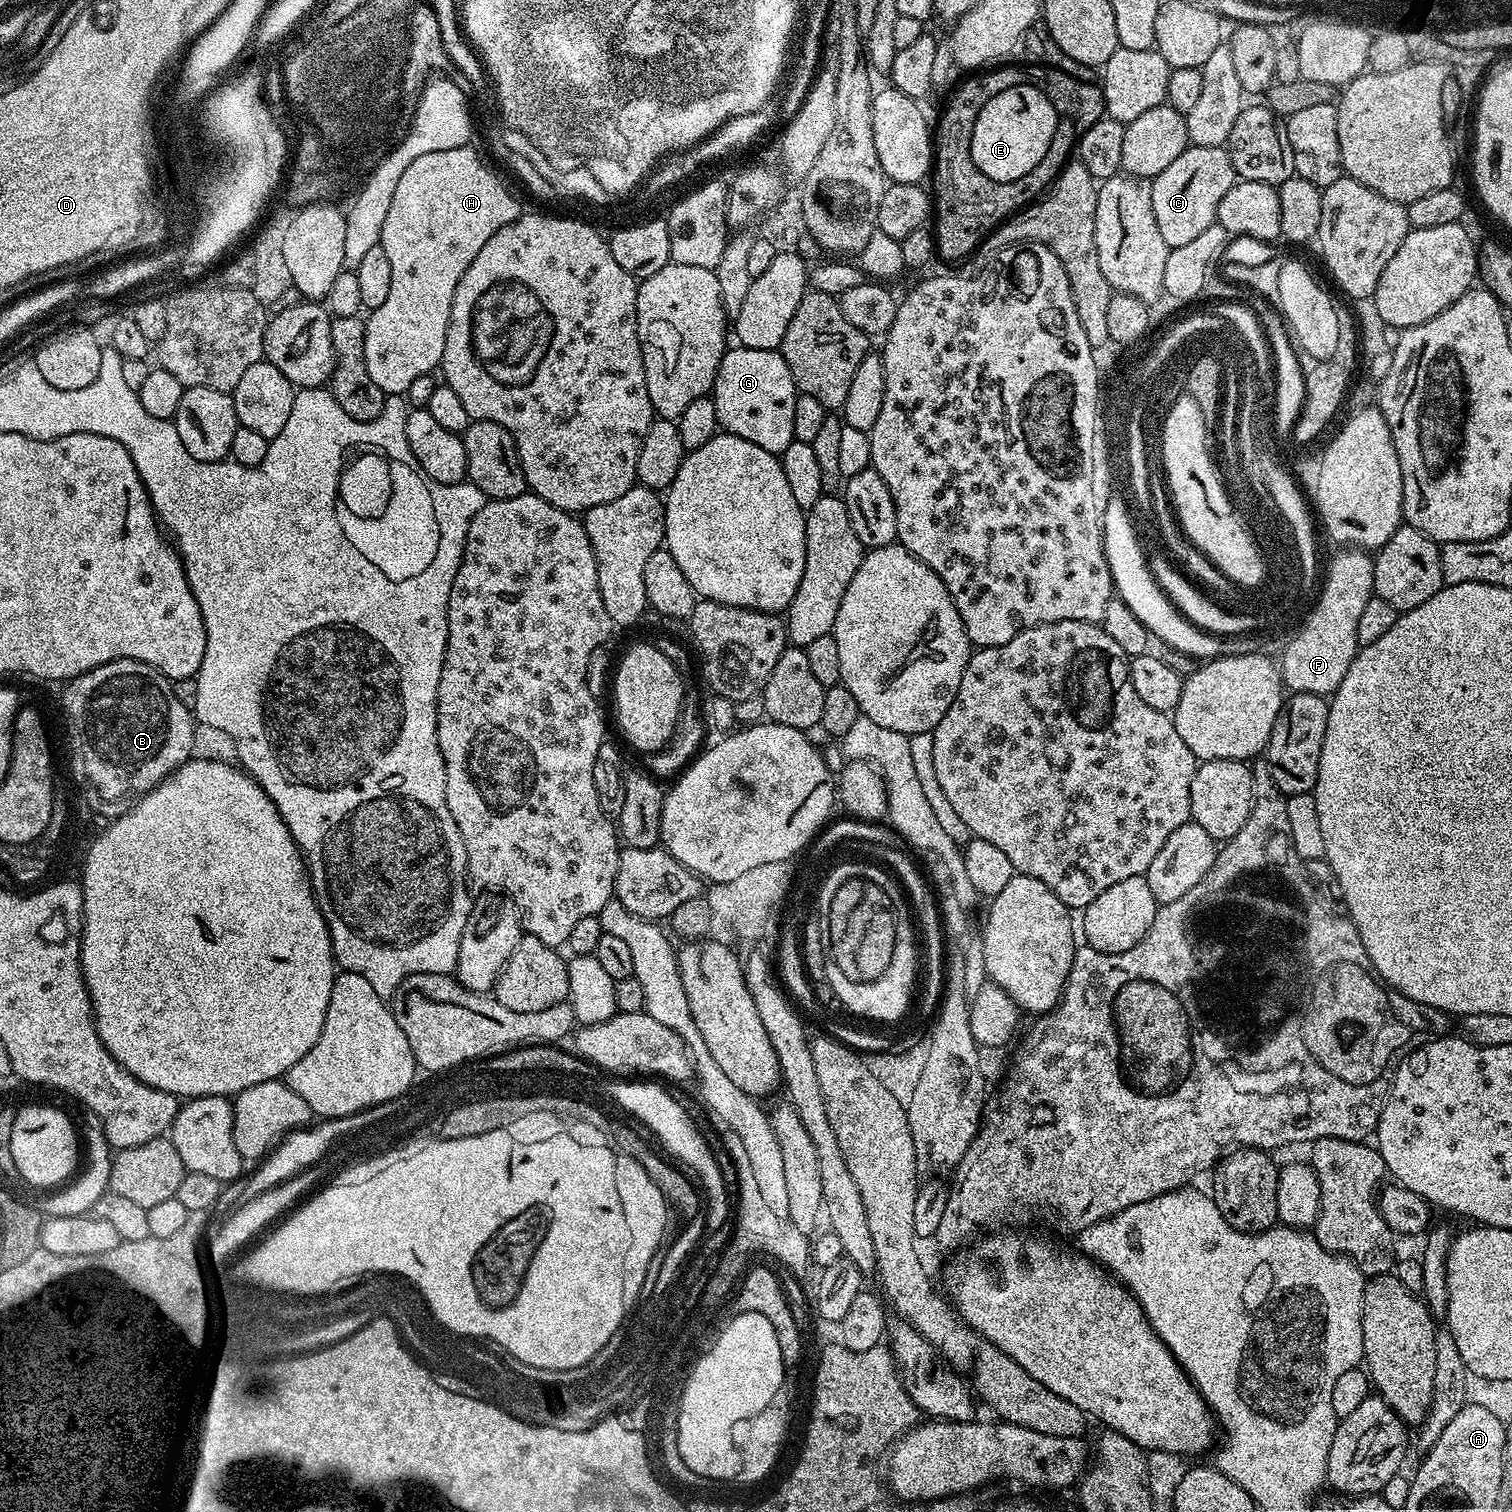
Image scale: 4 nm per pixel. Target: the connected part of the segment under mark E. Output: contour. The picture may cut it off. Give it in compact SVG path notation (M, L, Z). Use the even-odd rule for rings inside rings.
M1034 86L1012 88L1012 92L1004 92L1004 96L996 96L988 108L984 108L984 116L980 116L980 124L976 124L976 144L971 144L974 166L980 164L988 178L1000 182L1014 182L1022 178L1020 172L1028 174L1028 168L1040 160L1040 152L1046 152L1058 121L1055 104Z

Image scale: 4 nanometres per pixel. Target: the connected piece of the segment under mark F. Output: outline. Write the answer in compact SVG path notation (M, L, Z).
M1355 546L1345 547L1328 564L1328 573L1323 573L1322 583L1319 585L1320 597L1316 605L1311 605L1312 620L1308 620L1308 628L1303 627L1304 635L1288 648L1282 655L1278 667L1283 687L1289 693L1305 692L1306 694L1318 694L1328 698L1335 692L1337 686L1346 678L1346 670L1350 670L1350 662L1358 655L1358 622L1362 619L1362 610L1366 602L1374 595L1374 560L1367 551Z

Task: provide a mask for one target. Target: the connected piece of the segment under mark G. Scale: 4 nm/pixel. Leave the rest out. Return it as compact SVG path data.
M732 347L725 351L710 393L718 410L720 428L729 436L746 438L746 442L754 442L754 446L762 446L762 450L767 452L777 454L784 452L786 446L790 446L794 439L794 402L798 395L796 383L790 374L790 366L786 366L784 355L779 350Z

